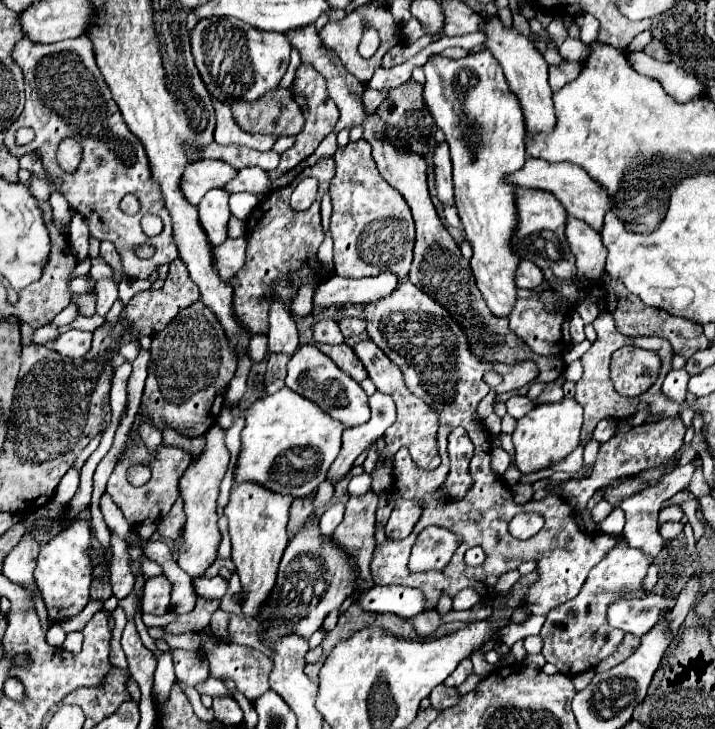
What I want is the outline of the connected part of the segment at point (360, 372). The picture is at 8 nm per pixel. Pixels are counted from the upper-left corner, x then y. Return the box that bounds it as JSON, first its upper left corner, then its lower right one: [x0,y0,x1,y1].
[309,340,367,382]

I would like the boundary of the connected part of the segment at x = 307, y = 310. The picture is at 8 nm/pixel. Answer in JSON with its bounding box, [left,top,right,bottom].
[291,285,314,317]

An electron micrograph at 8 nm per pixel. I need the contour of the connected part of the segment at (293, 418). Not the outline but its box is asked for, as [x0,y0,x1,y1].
[233,386,343,498]

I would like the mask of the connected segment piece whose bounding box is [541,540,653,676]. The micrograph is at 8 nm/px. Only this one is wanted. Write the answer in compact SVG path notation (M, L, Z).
M617 542L587 576L587 582L577 598L553 608L547 614L547 620L541 630L543 638L543 656L547 662L555 664L563 674L577 676L585 670L593 670L601 660L611 656L621 644L625 632L615 630L607 624L607 606L621 598L623 592L641 590L641 582L647 574L647 568L653 564L653 558L647 558L643 550L627 546L627 542Z

